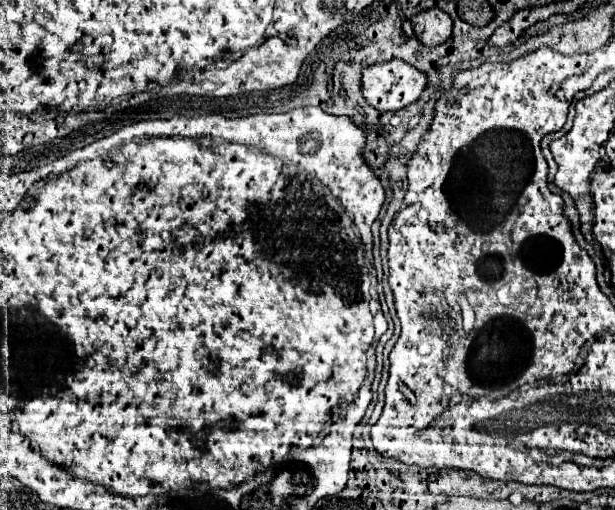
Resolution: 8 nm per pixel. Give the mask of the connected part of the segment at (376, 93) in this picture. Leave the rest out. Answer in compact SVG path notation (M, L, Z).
M402 60L378 62L362 70L362 96L380 112L396 112L416 102L426 86L426 76Z

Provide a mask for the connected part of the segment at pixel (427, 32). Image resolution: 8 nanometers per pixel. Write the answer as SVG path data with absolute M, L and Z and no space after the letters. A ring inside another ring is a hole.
M430 8L412 18L412 28L416 38L424 46L438 46L444 44L452 34L452 20L440 8Z

